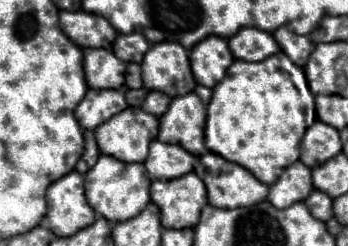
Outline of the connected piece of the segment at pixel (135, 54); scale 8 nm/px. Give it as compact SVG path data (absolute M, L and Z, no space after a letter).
M138 32L118 34L116 42L114 42L114 54L122 62L142 62L142 58L148 52L148 48L150 48L148 40Z

